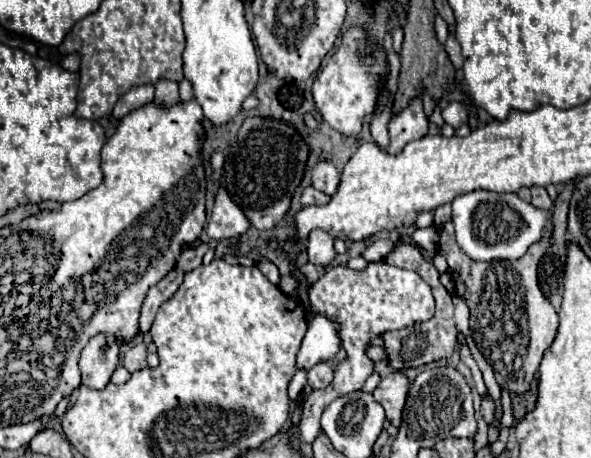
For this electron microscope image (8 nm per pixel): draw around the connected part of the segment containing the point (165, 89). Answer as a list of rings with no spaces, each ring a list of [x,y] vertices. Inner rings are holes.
[[[160,80],[160,82],[156,84],[154,104],[174,106],[176,102],[178,102],[178,84],[176,84],[176,82],[168,82],[168,80]]]

